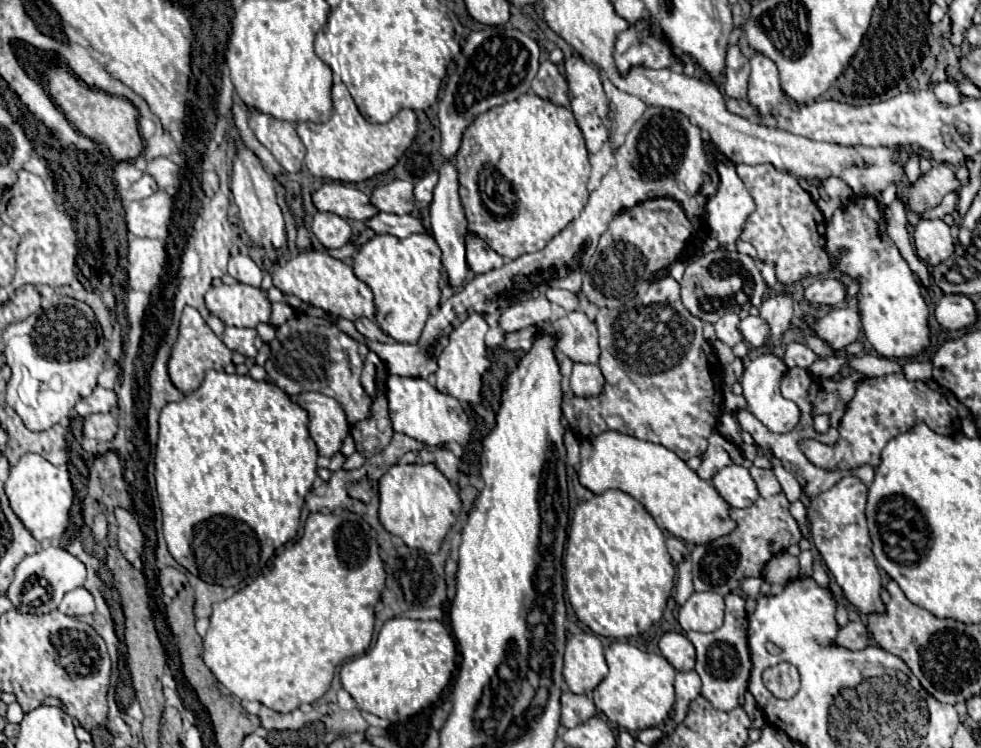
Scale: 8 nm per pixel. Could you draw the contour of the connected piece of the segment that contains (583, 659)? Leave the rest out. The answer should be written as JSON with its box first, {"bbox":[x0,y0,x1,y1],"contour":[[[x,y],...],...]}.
{"bbox":[563,633,607,693],"contour":[[[579,633],[567,639],[563,677],[573,693],[591,693],[607,675],[603,645],[593,633]]]}

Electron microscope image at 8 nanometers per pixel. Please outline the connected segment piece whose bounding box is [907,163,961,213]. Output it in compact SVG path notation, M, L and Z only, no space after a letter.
M945 163L933 165L933 169L927 175L921 175L919 181L907 191L909 205L917 213L929 211L937 207L947 193L959 191L959 187L961 183L951 167L947 167Z

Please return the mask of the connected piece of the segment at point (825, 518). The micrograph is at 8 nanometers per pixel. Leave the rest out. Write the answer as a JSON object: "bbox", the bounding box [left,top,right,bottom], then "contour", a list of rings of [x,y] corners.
{"bbox":[807,475,883,613],"contour":[[[845,475],[839,485],[811,499],[807,509],[807,521],[811,525],[811,537],[817,545],[825,565],[833,573],[835,581],[843,589],[845,597],[865,613],[883,611],[883,601],[879,597],[881,591],[881,575],[871,553],[871,539],[867,533],[865,519],[865,503],[867,503],[867,487],[855,475]]]}

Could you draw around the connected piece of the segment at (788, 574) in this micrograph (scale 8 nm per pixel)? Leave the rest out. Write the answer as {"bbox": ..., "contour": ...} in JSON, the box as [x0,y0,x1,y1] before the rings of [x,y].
{"bbox":[761,551,799,585],"contour":[[[787,551],[777,553],[765,565],[761,575],[763,575],[763,579],[767,583],[781,583],[781,585],[785,585],[785,583],[789,583],[789,581],[799,577],[799,561],[797,561],[797,557],[789,555]]]}

